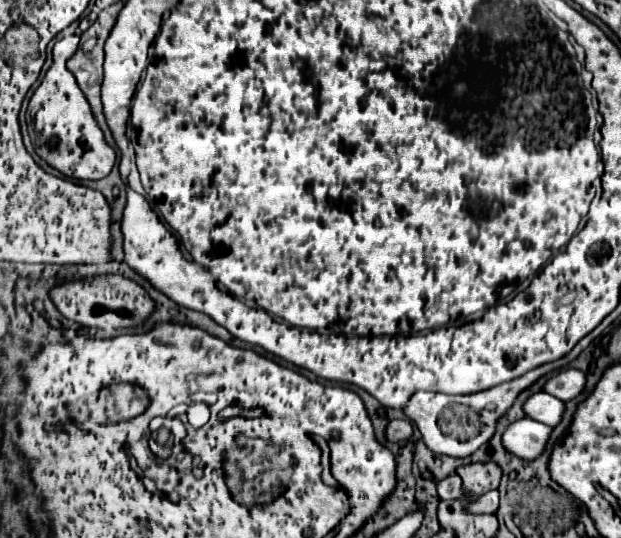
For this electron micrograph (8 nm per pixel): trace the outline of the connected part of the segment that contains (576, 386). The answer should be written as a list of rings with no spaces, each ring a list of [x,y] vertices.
[[[570,368],[570,370],[564,370],[564,372],[556,374],[554,378],[550,378],[548,384],[544,386],[544,390],[548,390],[548,394],[560,398],[562,402],[570,402],[582,394],[584,386],[586,386],[586,374]]]

